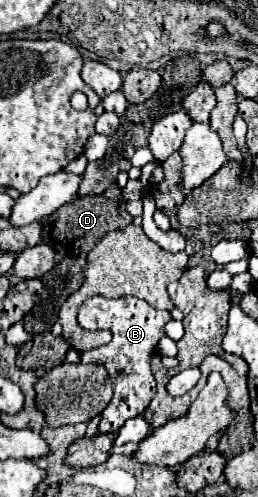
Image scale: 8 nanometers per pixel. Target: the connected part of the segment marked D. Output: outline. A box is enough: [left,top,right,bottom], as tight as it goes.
[42,184,132,256]

